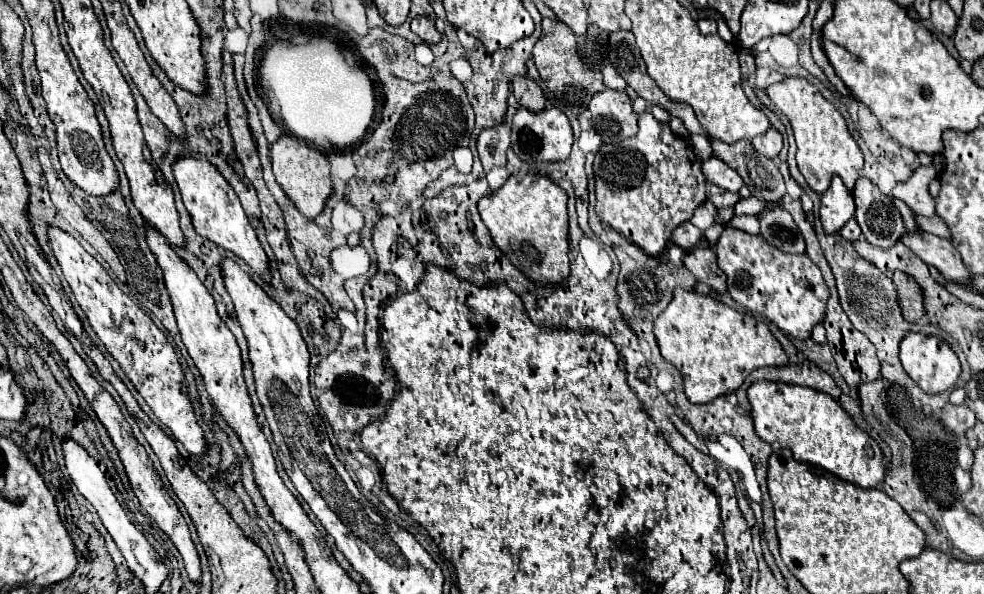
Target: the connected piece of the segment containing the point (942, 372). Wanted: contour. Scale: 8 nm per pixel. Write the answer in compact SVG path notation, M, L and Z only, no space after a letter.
M907 334L905 340L901 340L901 352L899 352L901 364L905 368L905 372L909 374L909 378L925 392L925 394L941 394L947 392L949 388L955 386L959 372L961 372L961 364L955 356L955 352L949 348L947 342L935 338L935 336L923 336L923 334Z

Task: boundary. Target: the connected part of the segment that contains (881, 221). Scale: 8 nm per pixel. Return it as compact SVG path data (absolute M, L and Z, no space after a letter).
M859 178L853 190L855 198L855 220L863 230L863 236L869 244L879 248L893 246L901 234L905 234L903 220L891 200L883 198L879 188L867 178Z

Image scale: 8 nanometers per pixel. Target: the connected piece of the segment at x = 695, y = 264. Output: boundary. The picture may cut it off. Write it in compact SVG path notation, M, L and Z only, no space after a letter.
M693 248L683 256L685 268L697 278L697 282L707 284L715 292L727 292L725 274L717 266L717 256L711 248Z

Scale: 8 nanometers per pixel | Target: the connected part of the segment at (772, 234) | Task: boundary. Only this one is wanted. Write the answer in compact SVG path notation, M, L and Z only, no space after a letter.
M773 206L761 214L757 214L761 236L777 246L779 250L785 250L787 254L803 254L805 242L801 232L797 230L793 218L789 212L785 212L781 206Z

